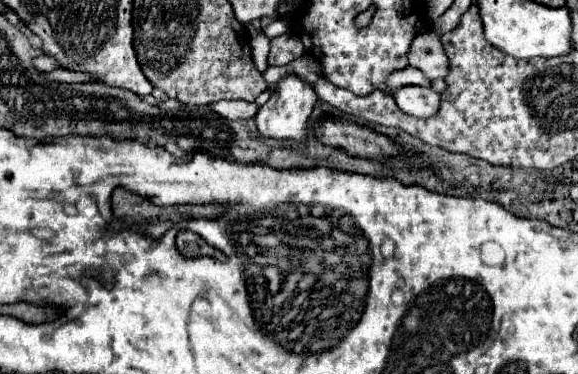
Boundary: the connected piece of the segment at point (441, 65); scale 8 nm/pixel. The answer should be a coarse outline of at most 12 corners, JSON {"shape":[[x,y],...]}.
{"shape":[[436,33],[414,39],[410,65],[430,79],[444,79],[448,57]]}

